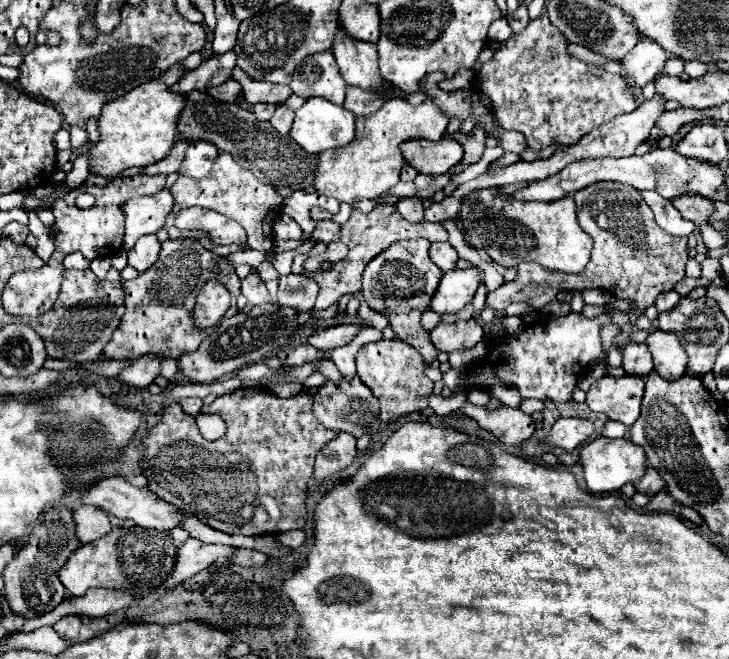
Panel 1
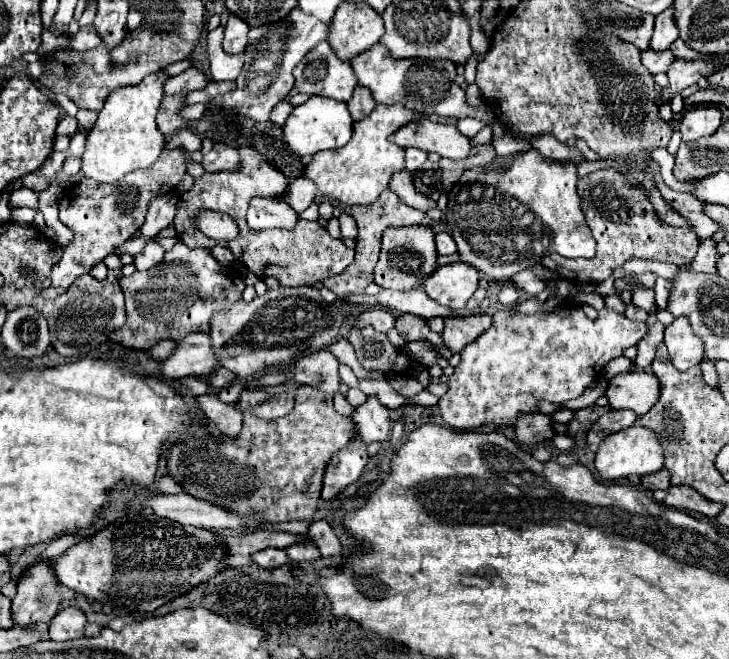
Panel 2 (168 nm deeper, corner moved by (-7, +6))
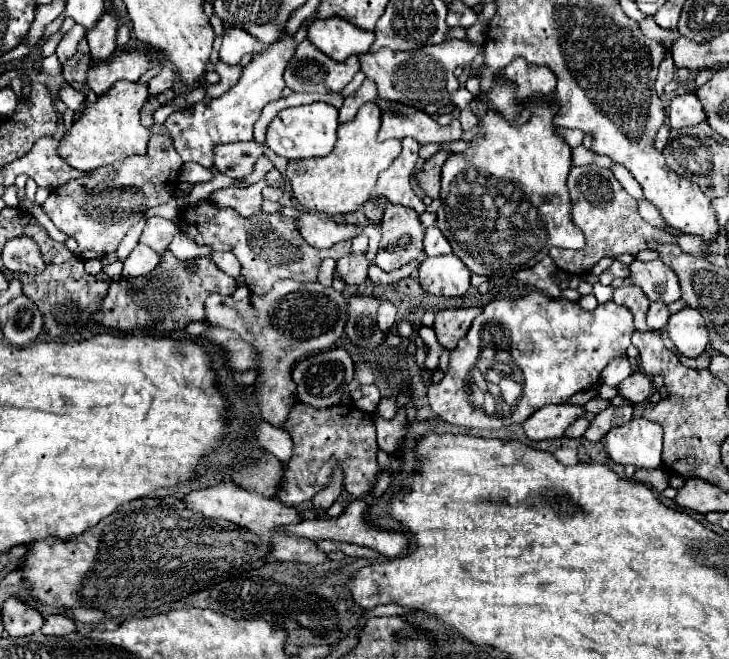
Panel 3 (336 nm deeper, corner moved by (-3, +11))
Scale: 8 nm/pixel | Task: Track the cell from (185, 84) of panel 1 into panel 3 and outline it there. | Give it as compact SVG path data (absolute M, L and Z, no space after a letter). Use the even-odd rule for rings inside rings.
M163 68L155 78L149 80L149 92L151 92L151 96L161 94L165 90L171 90L173 82L175 82L175 72L171 68Z

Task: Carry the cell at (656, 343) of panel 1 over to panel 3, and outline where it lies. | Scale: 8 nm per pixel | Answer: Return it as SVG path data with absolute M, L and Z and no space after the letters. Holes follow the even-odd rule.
M683 308L681 312L673 314L665 330L675 348L687 358L697 358L707 348L707 326L695 308Z

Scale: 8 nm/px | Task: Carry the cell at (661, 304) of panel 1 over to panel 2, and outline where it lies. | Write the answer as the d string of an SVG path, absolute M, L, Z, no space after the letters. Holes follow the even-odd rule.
M657 277L653 291L655 291L657 307L659 307L659 309L665 309L665 307L667 307L669 293L671 293L671 281L667 281L667 279L663 279L663 277Z

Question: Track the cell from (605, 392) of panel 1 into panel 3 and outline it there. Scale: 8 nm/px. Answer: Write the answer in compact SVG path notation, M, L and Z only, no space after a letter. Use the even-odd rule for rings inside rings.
M633 372L629 378L619 382L617 386L619 396L629 400L631 404L641 404L653 394L653 378L647 376L645 372Z

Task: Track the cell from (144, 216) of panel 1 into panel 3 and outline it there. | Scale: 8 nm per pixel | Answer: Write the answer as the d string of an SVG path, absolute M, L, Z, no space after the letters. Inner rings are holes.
M153 216L153 218L147 218L147 222L145 222L143 234L141 234L141 242L145 242L145 244L151 246L157 254L161 254L163 250L167 250L171 238L173 238L177 232L179 232L179 230L177 230L175 222L165 220L165 218L159 218L159 216Z

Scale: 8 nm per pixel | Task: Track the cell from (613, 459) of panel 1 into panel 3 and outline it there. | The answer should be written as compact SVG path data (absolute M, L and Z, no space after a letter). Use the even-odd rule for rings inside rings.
M633 418L623 426L617 426L609 430L603 438L605 452L615 464L631 464L635 468L659 468L661 466L661 450L663 450L663 430L659 424L645 420L645 418Z

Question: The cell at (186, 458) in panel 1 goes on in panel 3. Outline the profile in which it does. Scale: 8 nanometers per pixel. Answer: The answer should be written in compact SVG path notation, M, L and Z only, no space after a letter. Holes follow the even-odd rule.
M297 402L289 418L283 424L283 430L291 434L293 456L289 462L283 462L283 482L277 490L277 500L285 506L299 506L309 502L319 488L329 482L331 470L335 464L343 464L345 470L345 490L359 498L371 490L379 474L379 464L375 458L377 440L373 416L359 412L353 406L333 406L333 408L315 408L303 402Z

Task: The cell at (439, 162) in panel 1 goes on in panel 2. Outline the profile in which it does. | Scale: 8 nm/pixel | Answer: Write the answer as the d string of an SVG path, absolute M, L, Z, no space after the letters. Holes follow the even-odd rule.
M429 117L415 119L403 129L397 129L391 137L391 143L399 147L417 147L427 153L437 153L449 159L465 159L471 151L469 137L459 133L453 123L437 123Z

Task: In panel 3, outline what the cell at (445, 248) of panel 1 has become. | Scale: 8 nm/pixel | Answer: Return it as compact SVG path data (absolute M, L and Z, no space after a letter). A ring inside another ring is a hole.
M429 226L425 230L425 254L441 256L441 254L449 254L449 252L451 252L451 244L443 236L443 232L439 232L437 226Z

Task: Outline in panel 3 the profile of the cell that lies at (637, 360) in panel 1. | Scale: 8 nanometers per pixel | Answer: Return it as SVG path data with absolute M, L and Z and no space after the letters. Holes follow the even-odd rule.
M651 302L649 312L647 312L647 328L649 330L661 330L667 326L669 320L669 310L665 304L659 302Z

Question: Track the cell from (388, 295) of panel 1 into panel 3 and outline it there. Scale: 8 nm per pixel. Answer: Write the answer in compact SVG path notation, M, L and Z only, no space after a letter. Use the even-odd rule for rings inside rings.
M389 204L381 220L383 240L379 244L375 264L385 270L397 270L423 252L425 228L413 208Z

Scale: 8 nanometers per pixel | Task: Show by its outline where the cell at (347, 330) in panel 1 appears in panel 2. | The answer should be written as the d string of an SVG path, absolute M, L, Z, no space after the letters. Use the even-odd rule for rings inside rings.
M371 309L371 311L365 311L359 315L357 327L363 327L363 325L371 325L377 331L387 333L395 325L395 315L389 309Z

